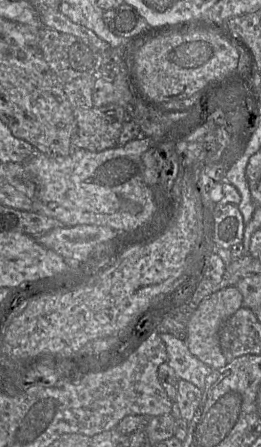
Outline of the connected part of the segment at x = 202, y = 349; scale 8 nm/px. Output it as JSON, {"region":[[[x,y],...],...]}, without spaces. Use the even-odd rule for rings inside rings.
{"region":[[[228,286],[203,299],[192,313],[187,324],[186,344],[190,352],[212,369],[227,364],[219,343],[219,330],[223,323],[243,306],[243,297],[236,286]]]}

